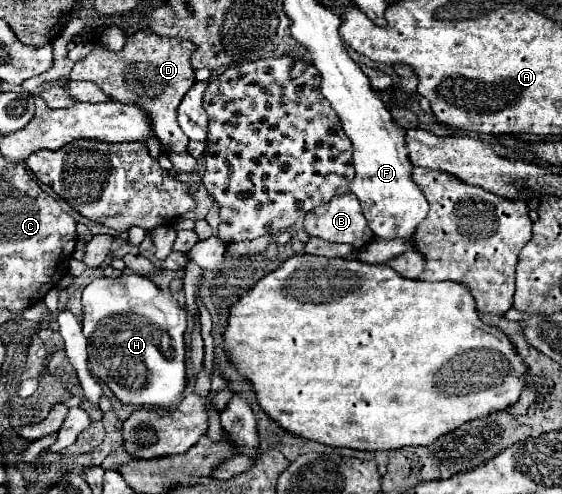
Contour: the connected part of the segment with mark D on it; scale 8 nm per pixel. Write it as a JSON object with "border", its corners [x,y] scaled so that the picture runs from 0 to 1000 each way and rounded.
{"border":[[[265,59],[244,63],[233,75],[226,75],[226,87],[215,103],[201,107],[190,103],[180,91],[169,91],[165,103],[137,123],[126,140],[123,160],[126,164],[162,164],[176,172],[176,180],[198,196],[198,204],[212,209],[237,209],[251,217],[262,237],[269,241],[269,257],[286,285],[286,294],[297,302],[297,314],[308,330],[308,338],[319,350],[336,350],[347,338],[347,322],[333,310],[336,281],[329,269],[322,269],[322,257],[315,253],[311,225],[315,213],[322,209],[322,196],[340,180],[347,168],[347,144],[336,128],[340,107],[347,87],[333,79],[315,79],[315,75],[294,75],[279,71]]]}

